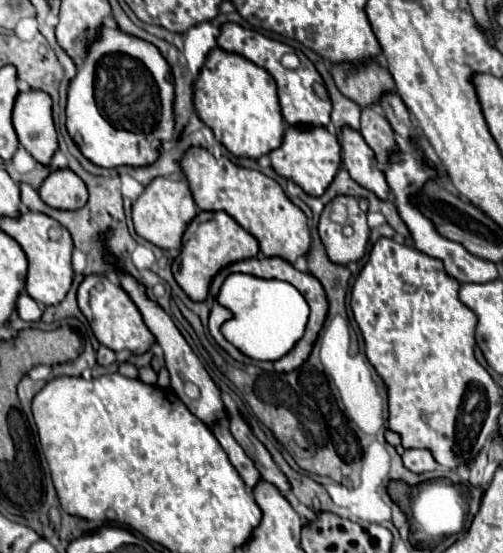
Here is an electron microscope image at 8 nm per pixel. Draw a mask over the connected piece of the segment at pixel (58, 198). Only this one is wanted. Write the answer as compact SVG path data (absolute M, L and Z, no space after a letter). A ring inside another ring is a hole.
M70 169L52 171L40 185L40 197L54 209L78 209L88 201L84 181Z

